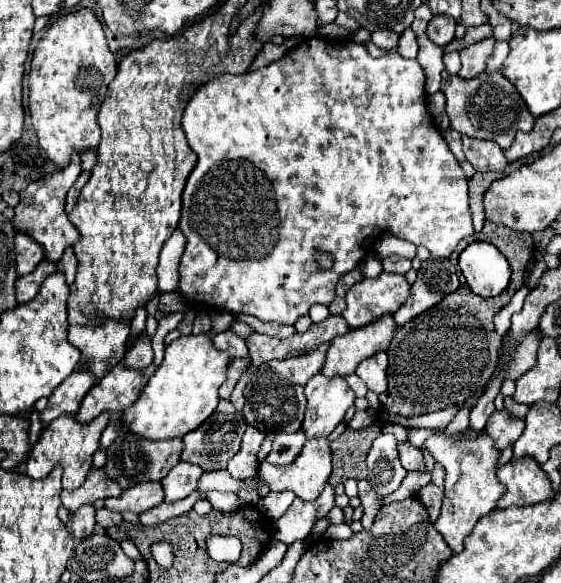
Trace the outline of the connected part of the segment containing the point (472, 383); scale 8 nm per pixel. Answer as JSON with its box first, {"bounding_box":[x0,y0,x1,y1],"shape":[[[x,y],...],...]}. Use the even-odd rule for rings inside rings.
{"bounding_box":[381,222,533,416],"shape":[[[485,222],[481,232],[473,234],[473,240],[485,240],[497,246],[513,268],[509,288],[495,298],[475,296],[467,282],[461,280],[457,292],[445,296],[437,306],[419,314],[403,326],[397,326],[395,336],[389,344],[389,386],[381,398],[381,406],[385,414],[395,416],[421,416],[427,412],[443,410],[447,406],[461,406],[471,394],[479,392],[487,386],[493,370],[497,368],[497,352],[501,348],[501,336],[493,328],[493,316],[509,304],[511,296],[523,286],[527,262],[533,256],[533,240],[527,232],[501,230],[493,222]],[[421,332],[437,334],[437,336],[421,336]]]}

